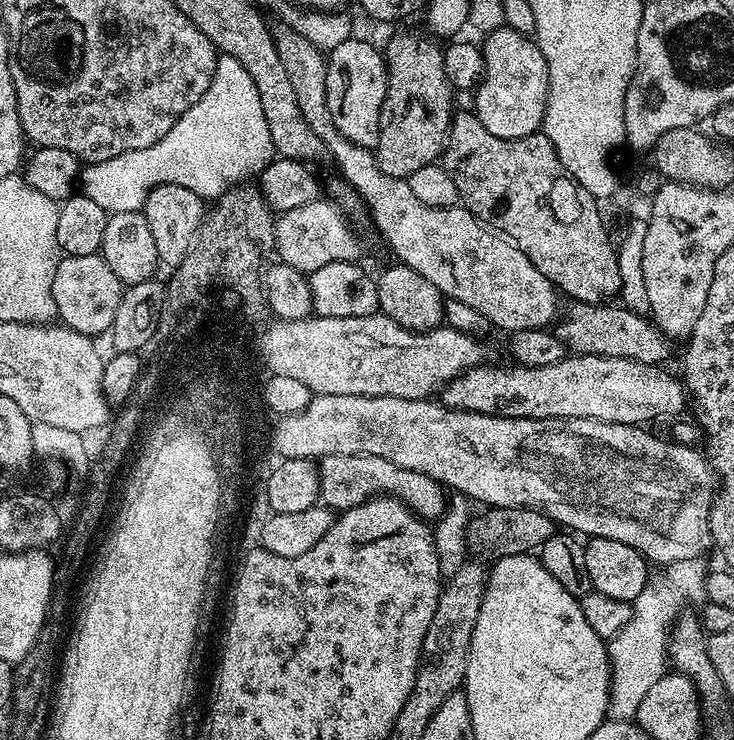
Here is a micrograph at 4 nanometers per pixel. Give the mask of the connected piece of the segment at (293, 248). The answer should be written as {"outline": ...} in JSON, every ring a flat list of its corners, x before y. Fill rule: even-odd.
{"outline":[[321,198,314,202,306,202,306,206,294,206,294,210,286,210,275,217,276,244,275,255,279,263,294,266,294,270,311,274,322,270,322,266,330,266,330,262,355,261,360,252,360,244,352,233,346,217,340,213,336,204,331,204,327,198]]}

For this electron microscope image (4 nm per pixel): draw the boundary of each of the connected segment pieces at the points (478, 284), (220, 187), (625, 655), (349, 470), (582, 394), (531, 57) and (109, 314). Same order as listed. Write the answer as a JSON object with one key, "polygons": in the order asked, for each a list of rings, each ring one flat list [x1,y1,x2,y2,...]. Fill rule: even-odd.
{"polygons":[[[280,22,276,26,271,29,274,46,278,48,278,58,282,58,282,67,286,69,286,75,290,77,290,83,294,86,294,95,298,97,302,118,306,118,310,130,318,134,318,138,324,143,325,153,329,157,332,155,333,162,340,167,340,172,349,186,364,199,365,206,372,211,372,218,388,242,389,250,396,255,395,259,410,266,410,270,418,270,422,278,434,282,434,286,438,286,445,298,466,302,466,306,478,310,478,314,482,314,482,318,486,318,493,329,501,328,505,334,511,334,518,330,548,328,558,316,556,285,550,283,546,274,542,274,542,270,538,270,538,266,534,266,534,262,530,262,530,258,526,258,526,254,522,254,522,250,518,250,518,246,508,237,485,226,467,208,439,208,426,206,426,202,418,202,418,198,414,198,410,190,407,179,386,174,386,170,378,166,373,149,349,142,334,126,334,120,330,118,330,106,326,106,328,61,325,53,317,44,310,42,287,24]],[[221,53,217,57,214,78,206,94,202,94,202,98,198,98,198,102,194,102,194,106,190,106,190,110,186,110,186,114,182,114,182,118,178,118,178,122,174,122,172,129,162,134,162,138,154,142,154,146,146,146,146,150,126,150,126,154,106,158,106,162,84,164,78,184,83,196,94,198,94,203,102,206,102,210,109,214,138,212,143,209,150,190,163,184,186,186,186,190,194,190,194,194,198,194,201,200,215,202,228,191,259,177,264,167,271,164,273,159,270,130,266,127,266,118,262,114,258,90,255,89,250,74,242,69,242,64,236,58]],[[695,556,682,562,665,564,662,571,653,571,642,594,631,601,630,622,626,622,614,639,607,641,608,658,612,661,612,693,608,699,611,719,635,721,642,698,646,698,650,686,664,676,670,664,668,642,672,625,680,619,687,609,684,607,691,600,704,600,704,583,710,571,709,565,704,565,704,562,704,556]],[[330,454,318,460,318,479,320,481,319,503,337,513,364,504,374,496,393,496,402,502,421,520,435,522,444,512,446,489,434,478,418,474,418,470,406,470,378,458,374,454]],[[579,354,565,355,562,362,554,362,554,366,534,366,526,368,523,366,511,366,512,368,488,368,481,366,471,368,462,373,461,376,455,376,449,384,445,384,442,389,442,403,445,408,456,408,459,412,477,412,487,416,505,416,506,418,530,418,531,420,577,420,586,418,587,420,601,420,602,422,614,422,615,424,635,424,637,426,651,425,651,420,656,420,659,416,672,416,676,418,681,415,680,412,686,408,686,389,683,379,671,376,667,372,667,367,659,364,647,364,638,362,630,358,606,358,605,356,582,356]],[[501,26,483,37,482,51,484,67,474,88,474,111,478,122,482,122,494,138,503,140,517,140,539,133,548,101,548,67,535,39]],[[82,254,81,256,61,255,58,266,54,270,54,306,57,317,62,321,63,327,74,330,83,336,100,338,107,333,114,322,114,314,118,314,120,299,124,296,125,285,121,284,118,274,106,266,104,257,99,254]]]}

